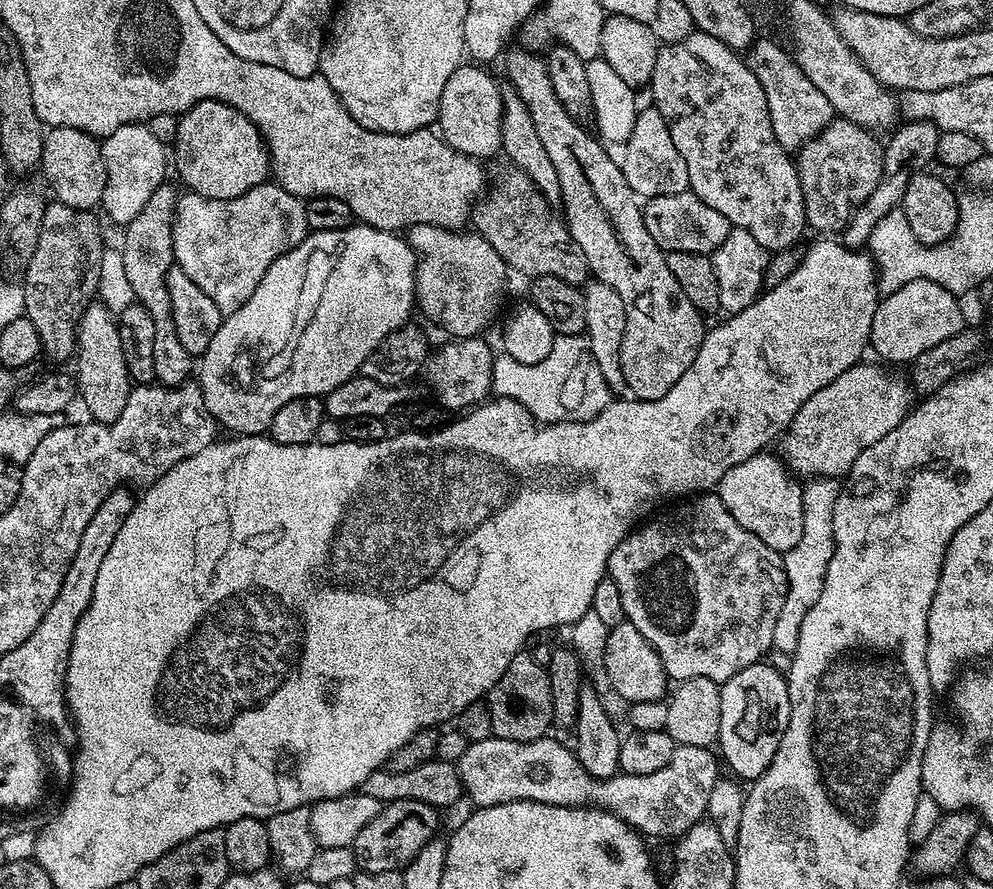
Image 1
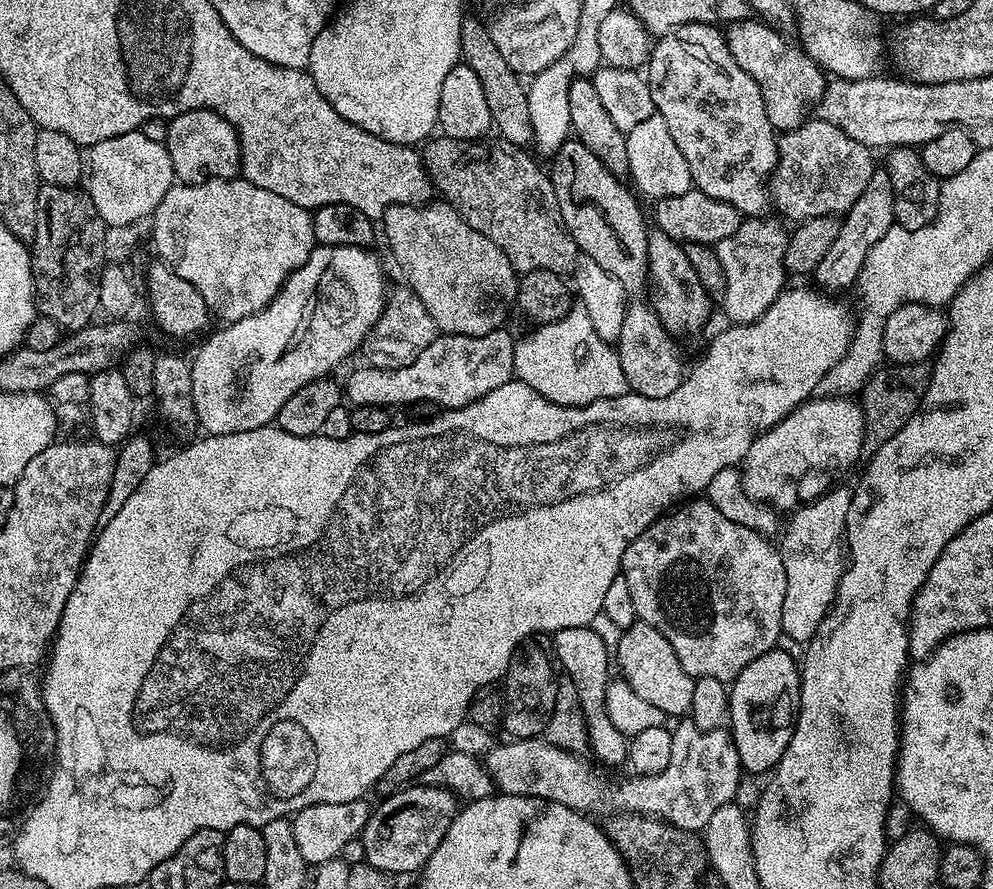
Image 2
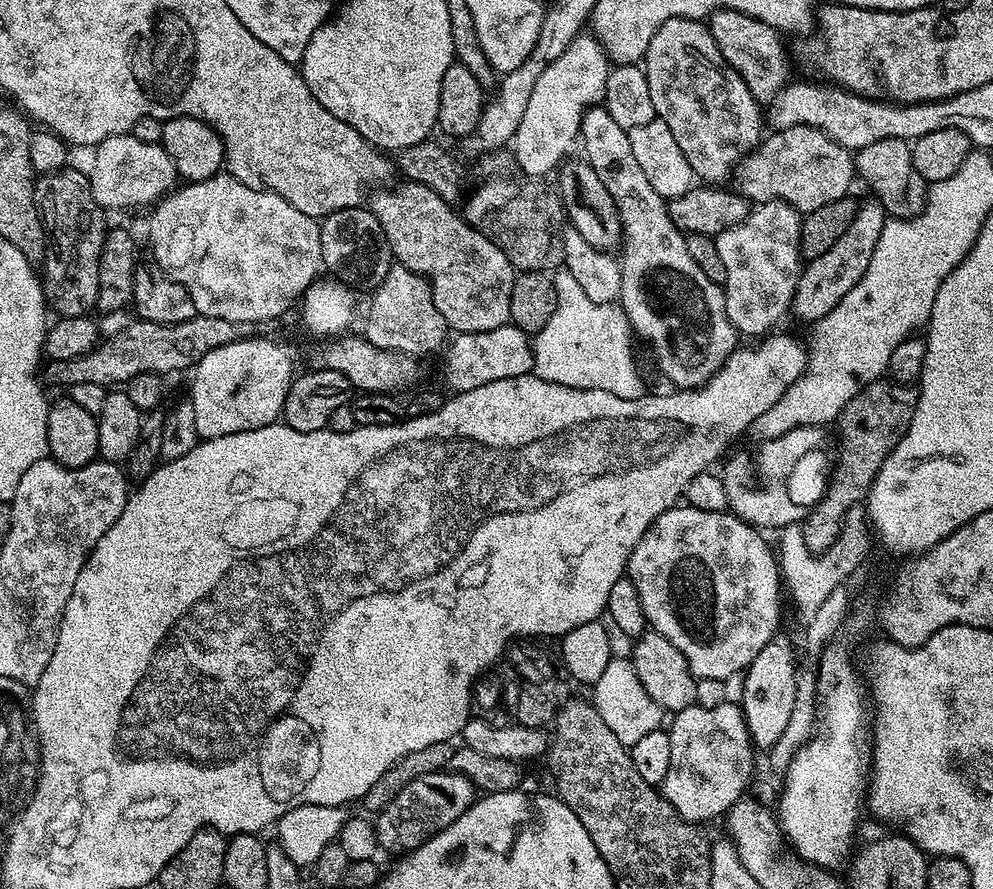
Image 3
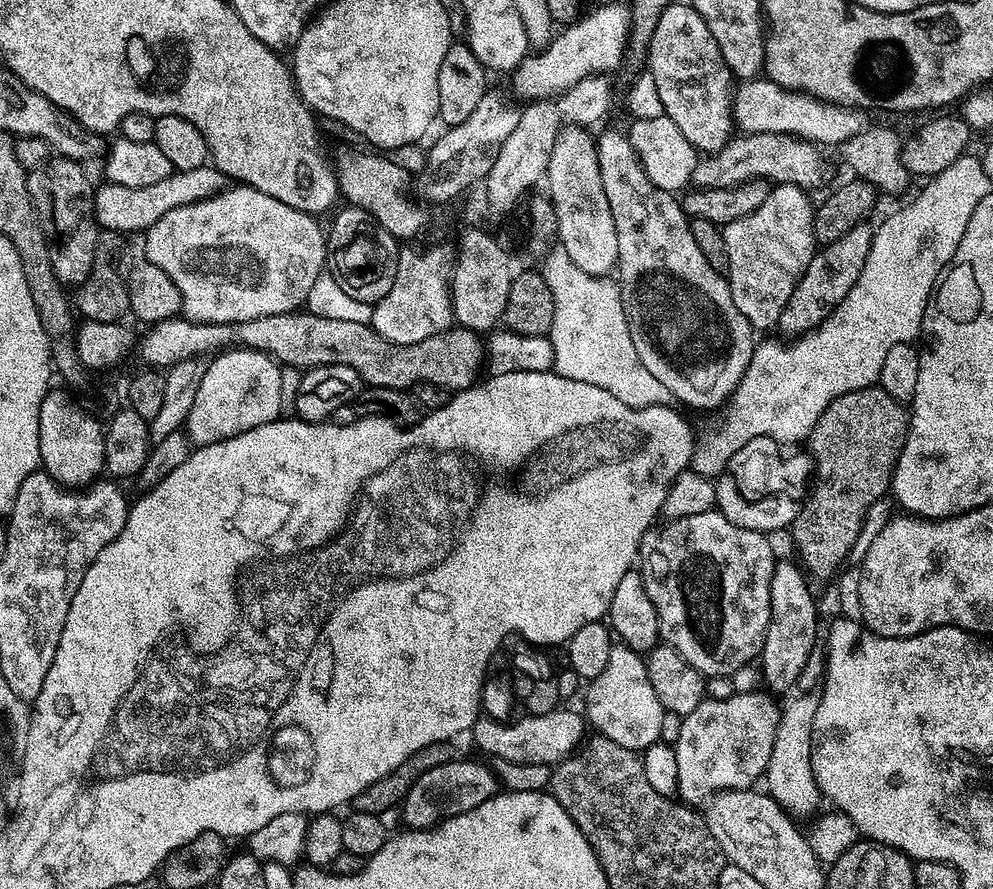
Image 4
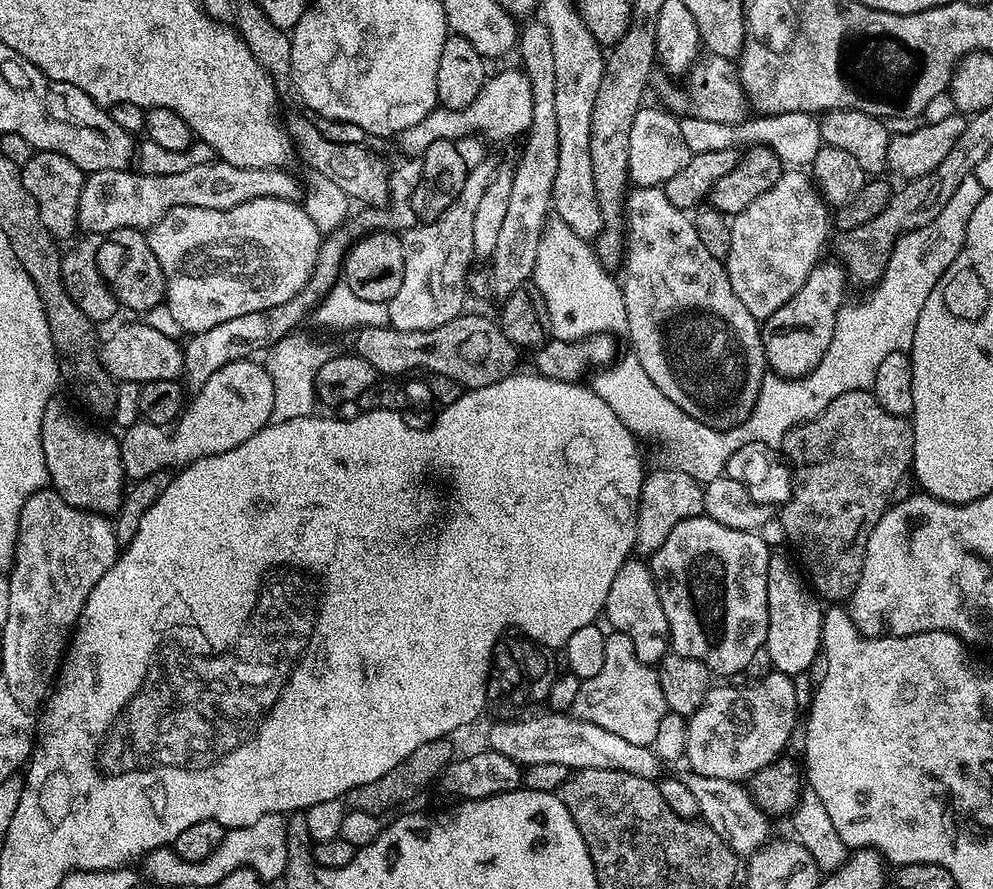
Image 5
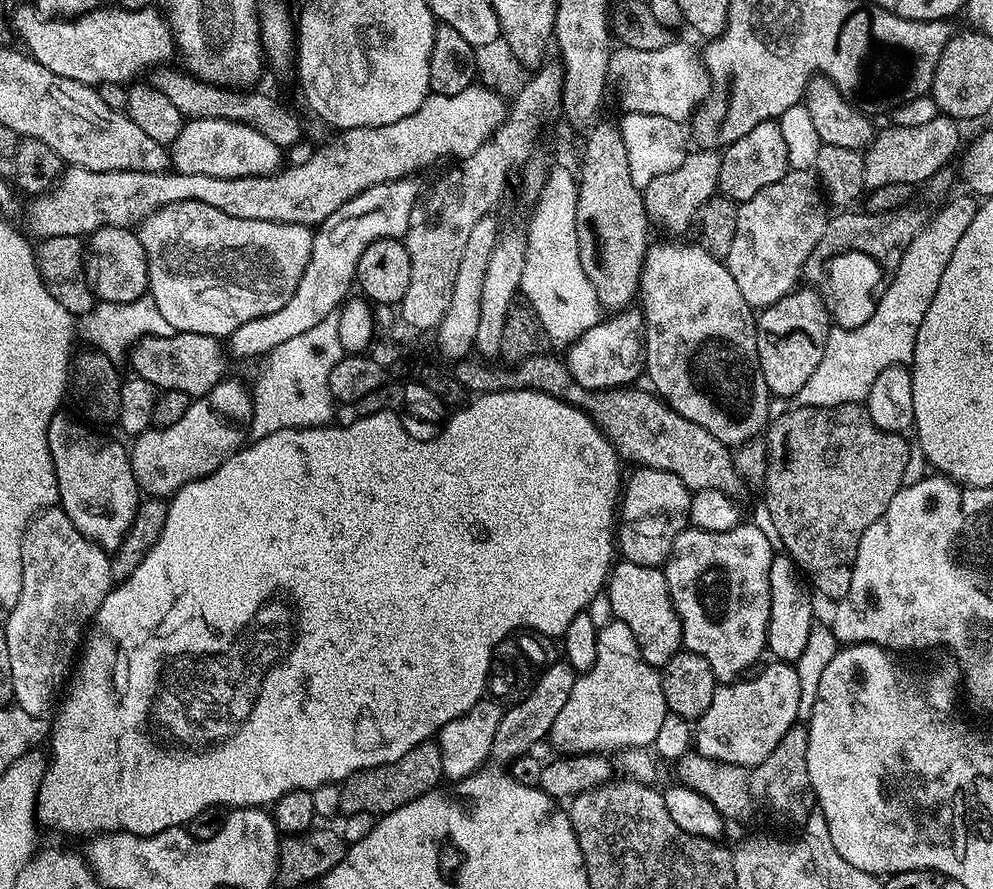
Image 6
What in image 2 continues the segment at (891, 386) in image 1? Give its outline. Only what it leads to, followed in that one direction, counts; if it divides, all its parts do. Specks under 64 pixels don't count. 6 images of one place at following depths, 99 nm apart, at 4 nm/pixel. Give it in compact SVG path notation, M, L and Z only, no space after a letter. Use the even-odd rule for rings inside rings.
M824 394L819 397L821 400L816 400L817 398L810 398L800 405L796 411L792 412L786 418L779 420L770 430L766 430L758 438L754 440L750 446L750 450L744 455L742 461L742 479L744 481L744 489L746 494L751 498L751 500L757 500L759 504L767 504L776 509L777 513L788 514L793 511L801 503L798 496L799 480L803 478L808 471L812 469L831 469L831 464L837 464L840 468L848 468L856 459L859 458L860 452L864 448L864 411L860 409L859 403L855 399L849 398L844 394Z

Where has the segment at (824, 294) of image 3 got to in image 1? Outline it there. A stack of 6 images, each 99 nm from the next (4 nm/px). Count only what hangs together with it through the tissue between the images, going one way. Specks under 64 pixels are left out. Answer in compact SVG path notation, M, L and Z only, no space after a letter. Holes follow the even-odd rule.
M917 120L903 123L901 126L903 127L897 127L891 133L893 136L884 144L882 178L878 186L874 186L874 194L870 194L866 202L857 206L856 211L848 220L848 225L844 228L842 240L849 248L860 250L871 241L874 226L878 226L878 222L882 222L882 218L886 218L886 214L893 212L897 206L903 205L906 186L912 175L927 169L931 165L928 163L936 160L940 129L935 128L930 122L918 122Z

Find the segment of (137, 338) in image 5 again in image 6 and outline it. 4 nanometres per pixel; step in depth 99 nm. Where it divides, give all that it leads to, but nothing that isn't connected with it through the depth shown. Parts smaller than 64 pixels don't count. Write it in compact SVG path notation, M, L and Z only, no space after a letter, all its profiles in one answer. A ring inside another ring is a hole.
M173 331L171 336L144 336L131 349L131 356L132 368L136 371L133 373L139 379L150 382L158 390L178 390L193 398L204 396L206 393L211 392L213 386L229 375L229 353L226 351L225 345L214 336L178 331Z

